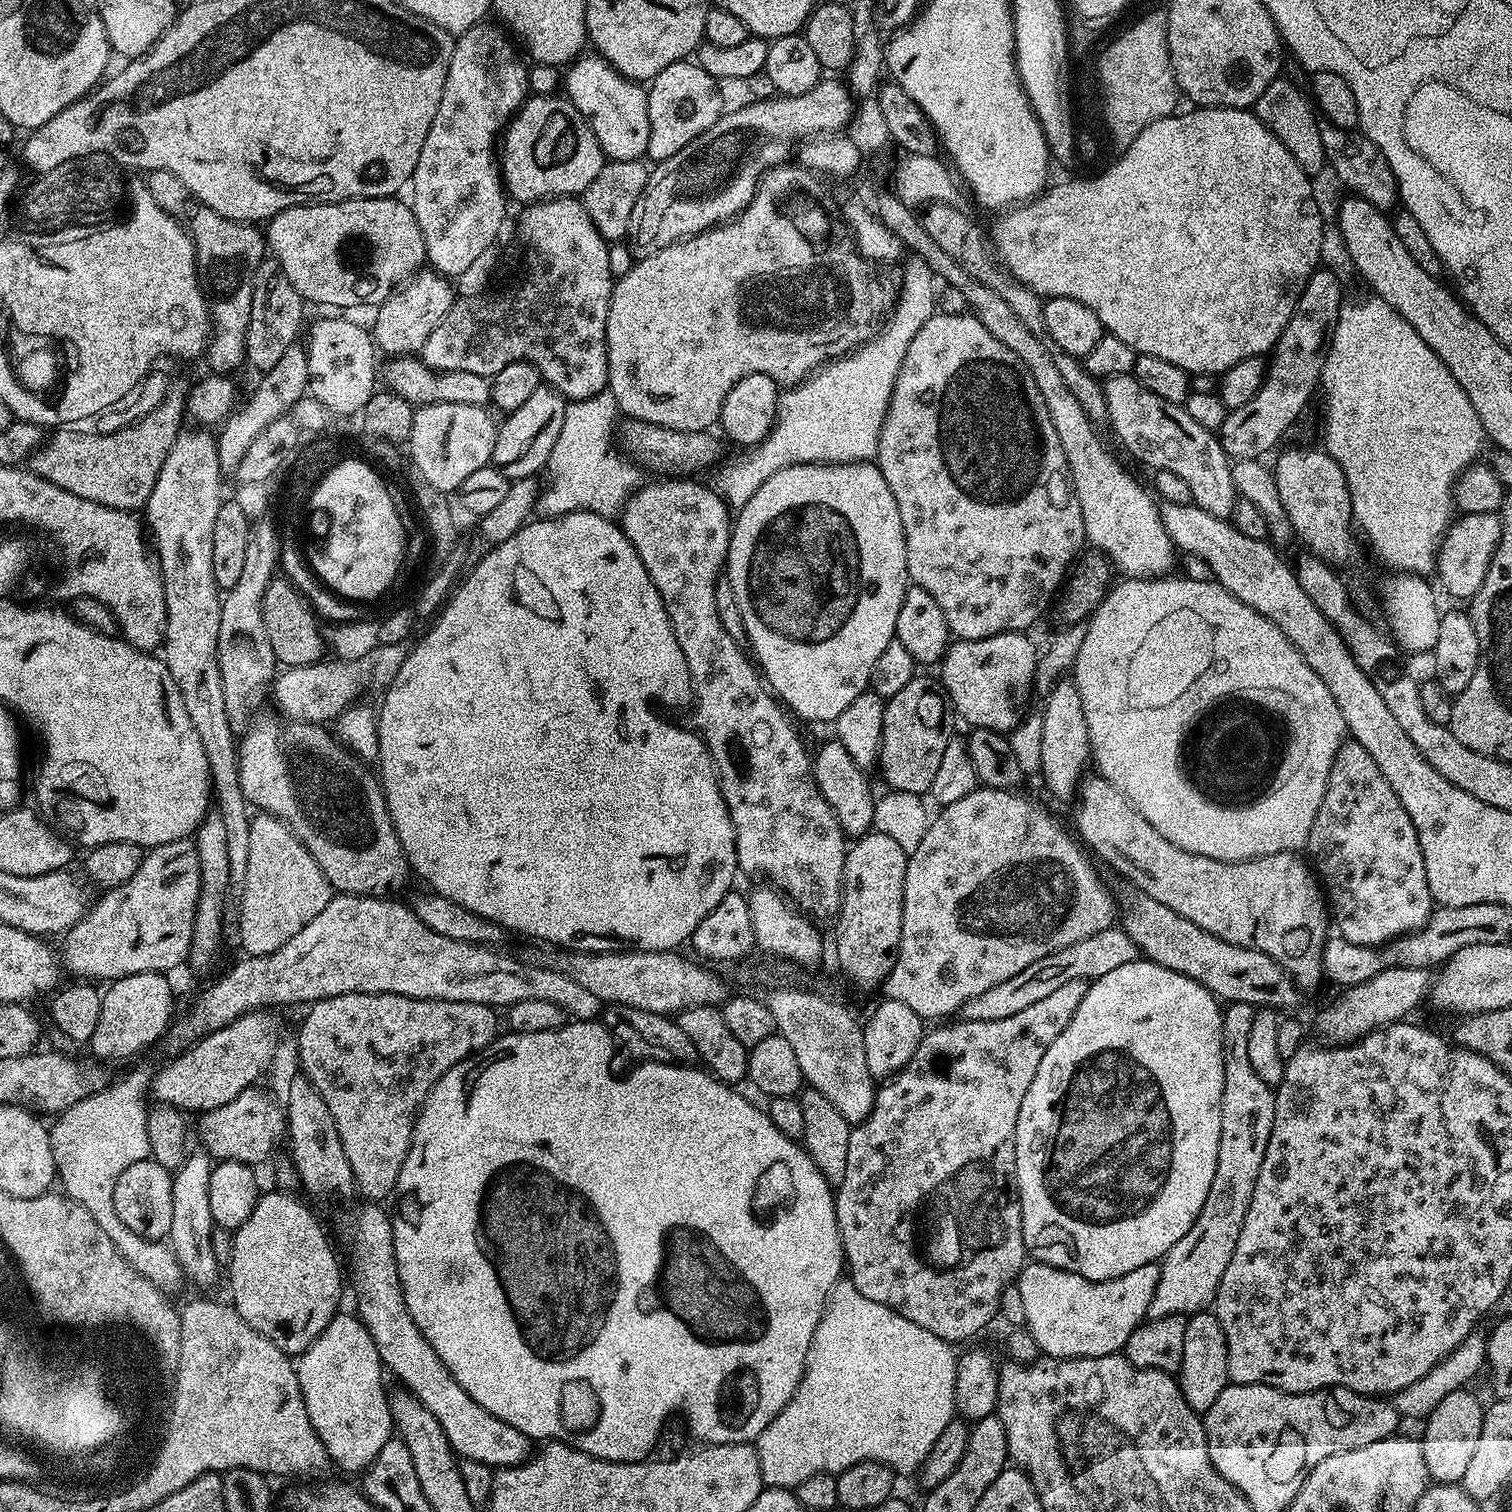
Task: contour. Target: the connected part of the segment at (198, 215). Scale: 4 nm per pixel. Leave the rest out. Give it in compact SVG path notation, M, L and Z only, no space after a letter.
M154 170L147 173L146 191L152 195L152 200L162 206L172 216L177 217L184 225L187 233L192 238L192 245L196 251L196 276L200 279L200 288L204 291L204 299L208 301L208 316L212 319L212 331L208 337L208 347L206 349L206 361L213 373L232 374L235 368L245 363L246 357L244 347L246 346L246 326L250 322L250 302L252 301L252 279L254 270L266 258L266 236L263 231L260 232L255 223L242 220L231 220L214 210L210 206L199 202L186 201L184 184L175 176L166 170Z

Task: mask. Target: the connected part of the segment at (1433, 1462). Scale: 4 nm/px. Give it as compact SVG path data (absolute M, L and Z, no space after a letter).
M1461 1390L1454 1394L1446 1394L1423 1425L1424 1457L1426 1458L1426 1470L1433 1481L1442 1484L1455 1484L1460 1482L1470 1461L1473 1460L1474 1450L1477 1449L1478 1438L1482 1435L1485 1405L1476 1401L1472 1390Z

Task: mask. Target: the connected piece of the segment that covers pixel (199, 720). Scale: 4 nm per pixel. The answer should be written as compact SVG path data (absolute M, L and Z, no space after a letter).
M196 430L200 432L181 431L179 438L174 442L174 446L170 450L170 454L166 454L166 462L162 462L162 470L158 474L158 482L154 482L154 490L150 494L146 505L146 513L148 512L148 520L146 516L146 528L150 533L151 543L154 545L154 556L158 561L160 576L164 580L164 597L166 598L166 630L164 631L164 642L162 645L162 659L164 665L170 670L170 674L174 678L174 682L178 686L178 694L182 694L182 702L186 705L186 714L190 714L190 723L194 726L194 730L198 730L198 738L202 741L202 750L206 750L206 762L208 763L208 775L212 778L212 789L214 791L214 800L218 802L218 811L222 814L222 822L226 822L226 854L230 862L230 878L229 885L233 889L239 890L244 886L246 878L246 858L250 854L250 805L248 799L242 794L242 782L238 778L238 742L234 737L230 720L226 714L226 698L222 694L222 678L218 670L218 622L220 621L220 601L222 599L222 590L214 582L214 518L218 518L218 510L222 503L222 495L220 496L220 479L222 473L220 463L218 462L218 450L216 449L216 436L213 433L208 433L208 430Z

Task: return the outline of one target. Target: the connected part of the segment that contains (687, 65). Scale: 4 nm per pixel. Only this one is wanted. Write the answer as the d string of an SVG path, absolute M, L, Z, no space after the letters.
M691 59L679 60L666 70L662 70L647 85L648 109L650 110L650 142L648 143L647 159L659 162L678 154L682 146L694 142L725 111L726 105L720 97L721 85L698 62Z

